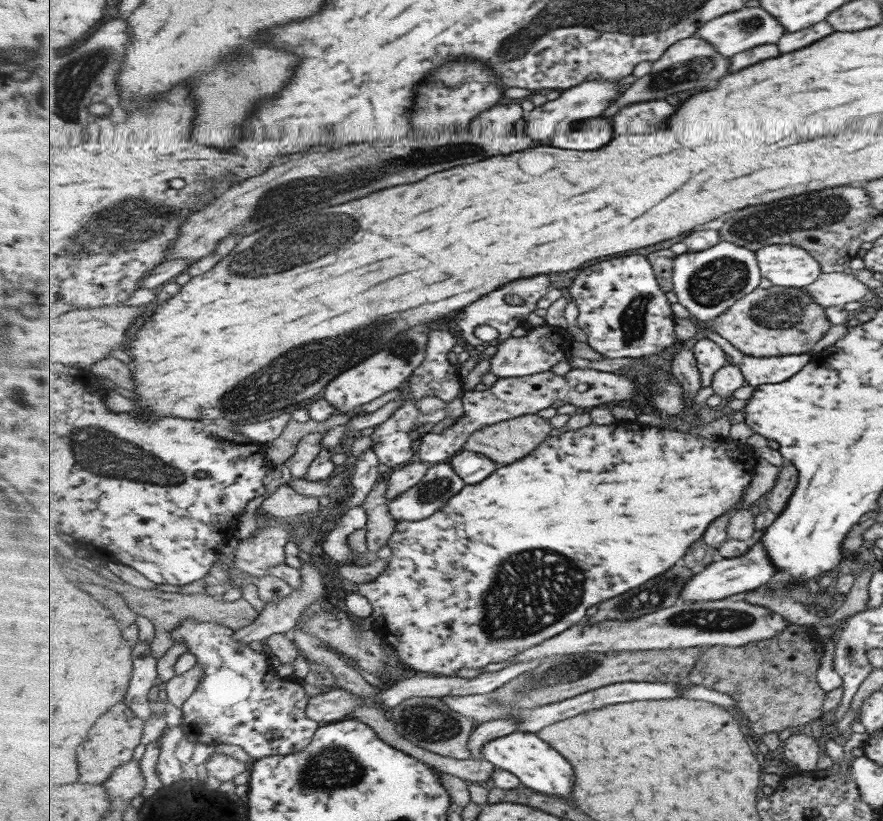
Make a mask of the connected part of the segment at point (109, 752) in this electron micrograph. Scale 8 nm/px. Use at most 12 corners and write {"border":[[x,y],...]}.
{"border":[[125,703],[79,746],[81,783],[104,784],[133,760],[145,719]]}

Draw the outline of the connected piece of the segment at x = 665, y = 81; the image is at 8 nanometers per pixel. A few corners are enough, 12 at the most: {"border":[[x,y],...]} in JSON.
{"border":[[697,36],[676,42],[602,117],[703,89],[731,60]]}

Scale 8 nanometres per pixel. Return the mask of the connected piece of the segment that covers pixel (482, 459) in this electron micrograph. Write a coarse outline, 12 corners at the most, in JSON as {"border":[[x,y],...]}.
{"border":[[463,450],[450,466],[475,485],[486,480],[499,464],[483,453]]}

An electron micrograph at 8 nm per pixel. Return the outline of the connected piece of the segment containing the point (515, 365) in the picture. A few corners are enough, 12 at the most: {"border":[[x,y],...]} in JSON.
{"border":[[532,327],[489,358],[498,378],[529,377],[569,363],[566,329]]}

